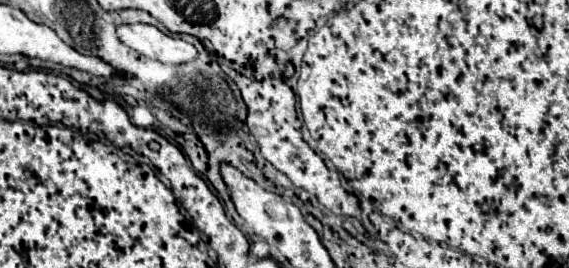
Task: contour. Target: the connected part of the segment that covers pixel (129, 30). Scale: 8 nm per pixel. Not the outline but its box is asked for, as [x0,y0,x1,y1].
[117,25,197,63]

